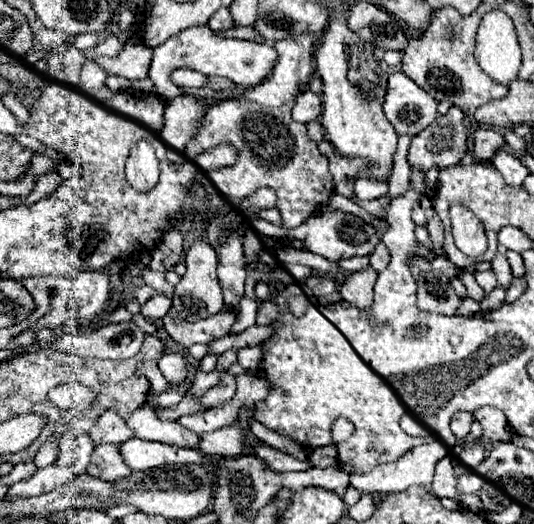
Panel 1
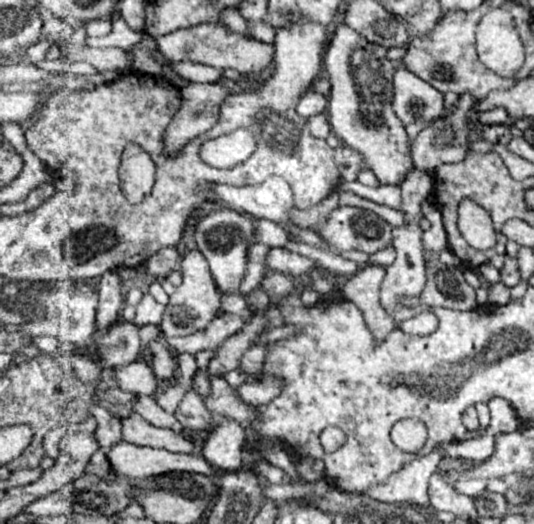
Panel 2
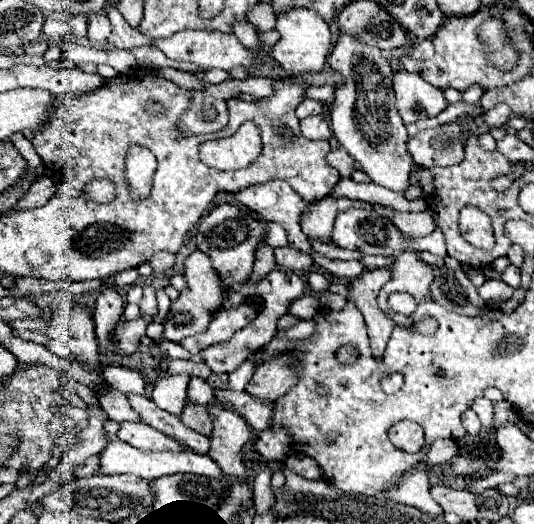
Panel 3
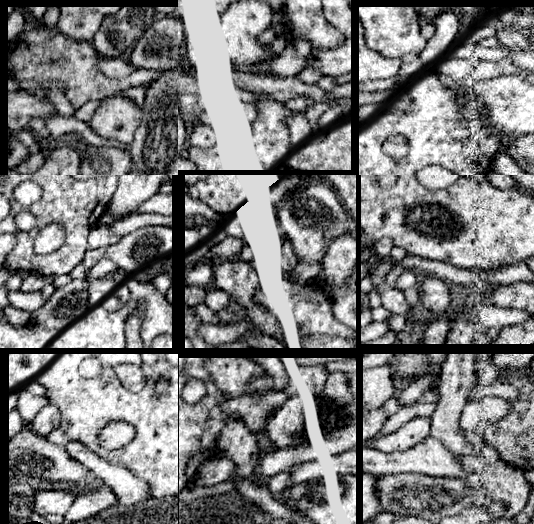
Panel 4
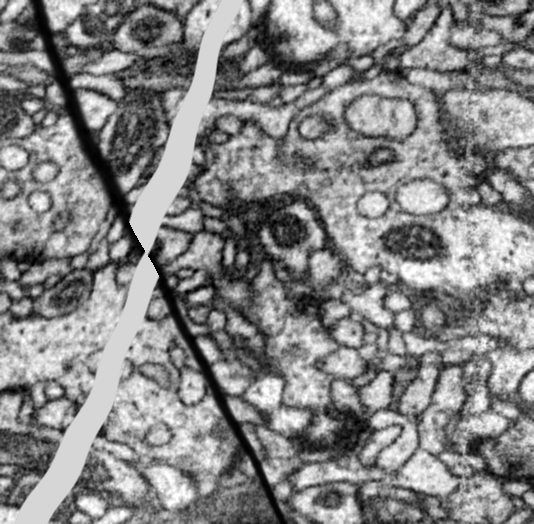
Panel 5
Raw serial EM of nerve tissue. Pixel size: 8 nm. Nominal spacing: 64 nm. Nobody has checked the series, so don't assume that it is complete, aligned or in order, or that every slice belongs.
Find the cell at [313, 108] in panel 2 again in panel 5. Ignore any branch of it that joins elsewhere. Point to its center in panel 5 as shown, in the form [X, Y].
[230, 125]

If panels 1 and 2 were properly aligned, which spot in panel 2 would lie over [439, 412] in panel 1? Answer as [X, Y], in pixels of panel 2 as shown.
[448, 402]

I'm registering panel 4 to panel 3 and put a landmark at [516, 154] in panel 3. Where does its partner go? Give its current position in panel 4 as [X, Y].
[24, 171]

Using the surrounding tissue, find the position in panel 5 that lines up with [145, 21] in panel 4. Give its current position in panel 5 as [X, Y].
[126, 7]

